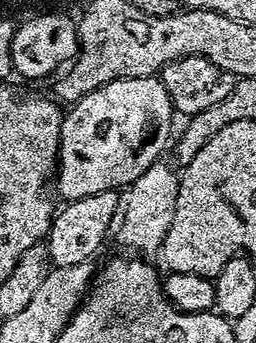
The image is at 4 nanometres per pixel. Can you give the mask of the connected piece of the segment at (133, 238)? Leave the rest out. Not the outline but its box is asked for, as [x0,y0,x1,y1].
[118,159,180,255]

